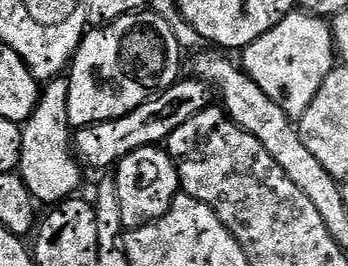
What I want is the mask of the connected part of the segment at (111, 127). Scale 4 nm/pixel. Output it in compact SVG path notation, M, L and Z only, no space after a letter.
M179 79L175 85L168 87L157 97L151 97L149 101L145 101L140 107L136 107L136 111L128 115L101 121L95 125L81 126L72 137L81 164L87 170L113 170L118 162L132 155L132 151L161 146L172 135L172 131L176 131L176 127L184 127L184 123L192 119L192 115L211 108L211 86L197 79L189 80Z

